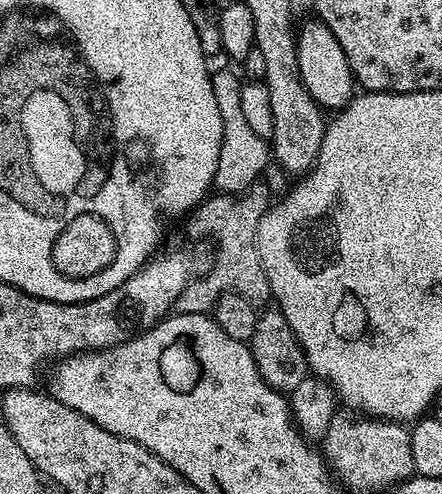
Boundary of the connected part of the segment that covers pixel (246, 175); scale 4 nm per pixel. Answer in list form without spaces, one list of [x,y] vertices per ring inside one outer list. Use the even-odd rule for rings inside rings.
[[[228,70],[211,73],[211,89],[214,90],[214,100],[222,119],[222,147],[219,150],[219,166],[215,172],[213,185],[217,191],[225,195],[244,192],[261,177],[259,175],[268,160],[270,162],[267,141],[254,134],[254,130],[246,124],[246,118],[243,117],[241,94],[243,81],[238,74],[237,76]]]

